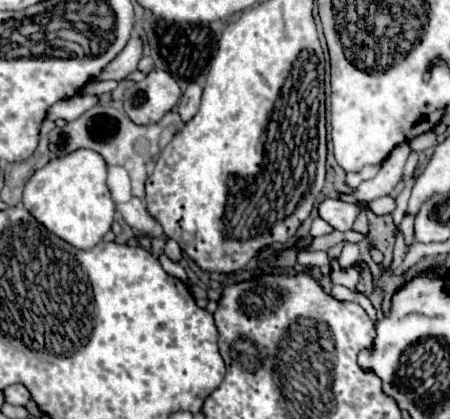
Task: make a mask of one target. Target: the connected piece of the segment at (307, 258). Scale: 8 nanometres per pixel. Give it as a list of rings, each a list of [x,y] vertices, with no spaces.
[[[301,250],[297,252],[297,264],[305,266],[305,268],[323,268],[323,266],[329,266],[329,256],[321,250],[317,252],[307,252],[307,250]]]

